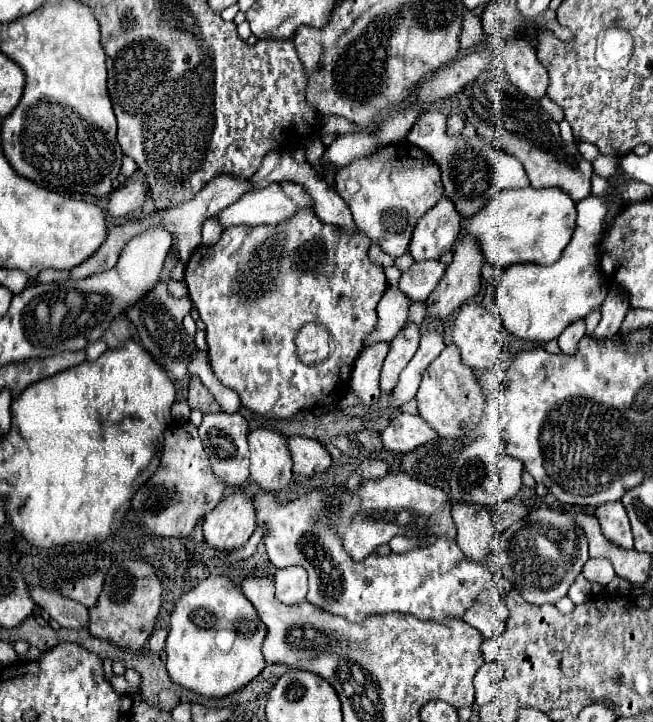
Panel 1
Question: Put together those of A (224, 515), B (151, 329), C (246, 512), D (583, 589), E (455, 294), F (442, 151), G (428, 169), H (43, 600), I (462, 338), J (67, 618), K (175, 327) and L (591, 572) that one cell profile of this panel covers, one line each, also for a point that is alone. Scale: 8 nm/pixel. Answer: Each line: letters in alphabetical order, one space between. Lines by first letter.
A C
B K
D
E
F
G
H J
I
L

